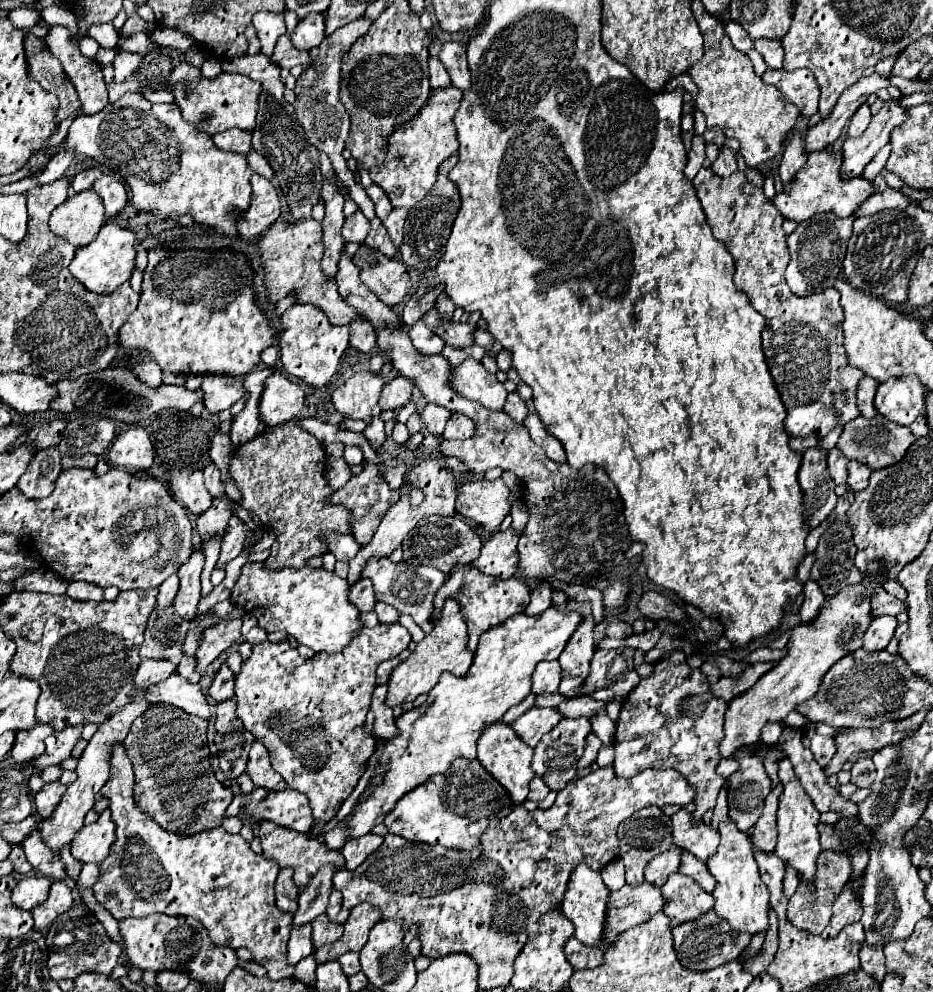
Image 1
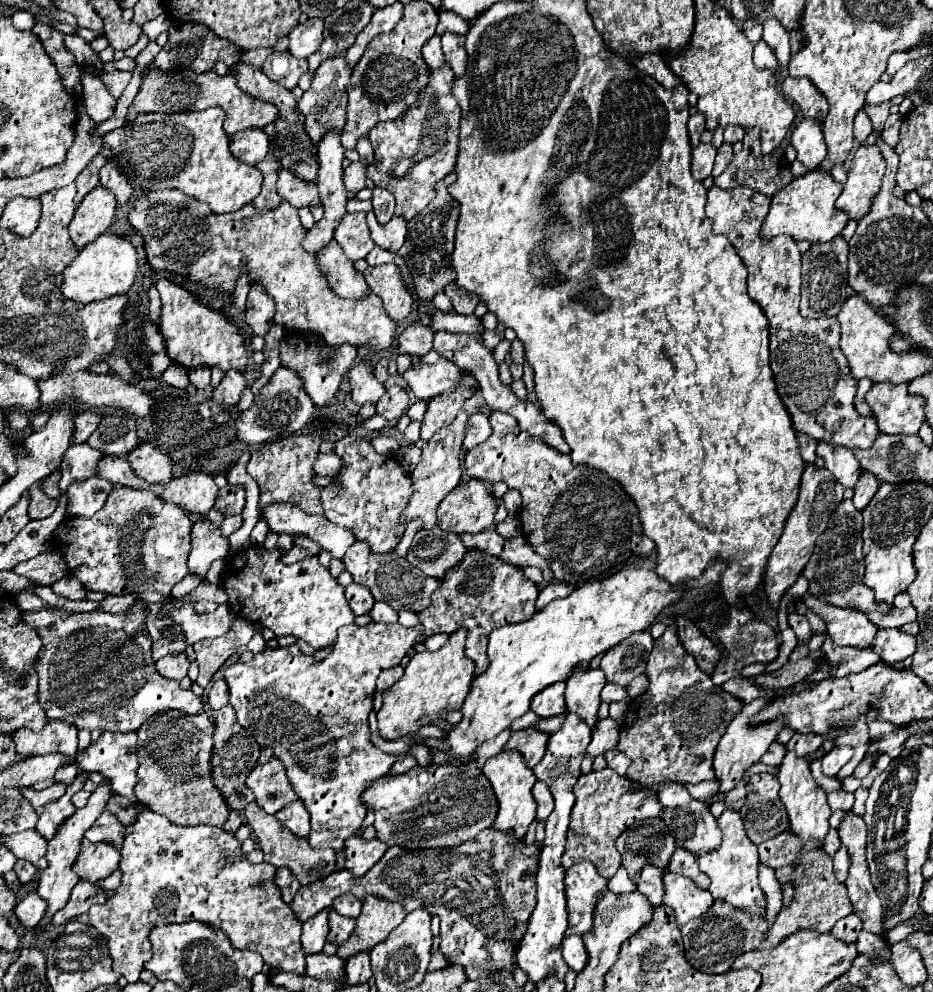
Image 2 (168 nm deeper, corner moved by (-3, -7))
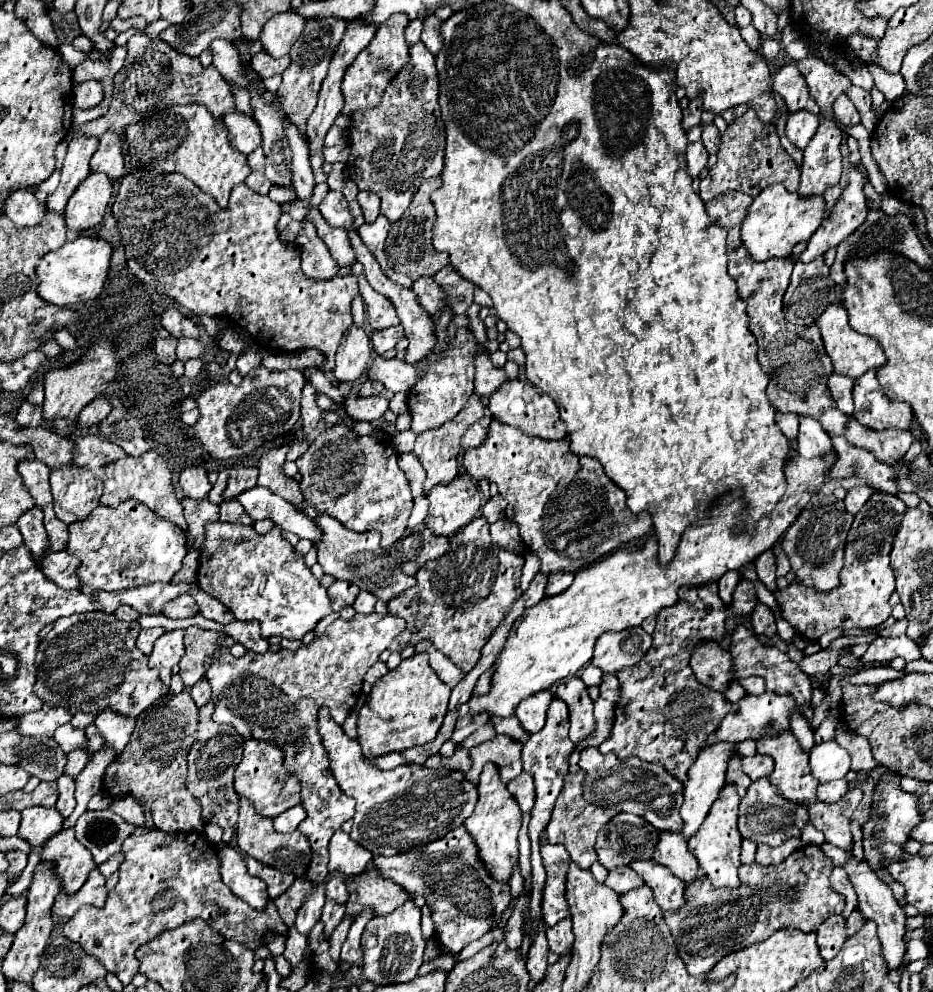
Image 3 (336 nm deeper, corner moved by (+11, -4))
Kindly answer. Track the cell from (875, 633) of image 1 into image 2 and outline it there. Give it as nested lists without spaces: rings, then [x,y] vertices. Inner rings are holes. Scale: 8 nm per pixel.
[[[880,629],[870,649],[878,653],[884,663],[904,661],[916,653],[916,637],[900,629]]]

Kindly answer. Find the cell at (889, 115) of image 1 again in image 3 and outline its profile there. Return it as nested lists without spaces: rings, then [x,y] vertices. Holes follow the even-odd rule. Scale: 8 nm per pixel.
[[[850,164],[848,168],[848,186],[842,190],[840,198],[836,200],[834,208],[828,212],[828,218],[820,224],[820,228],[812,234],[812,238],[808,240],[808,246],[806,250],[800,254],[800,256],[792,256],[792,260],[802,260],[802,262],[810,262],[814,260],[816,256],[822,256],[830,246],[838,246],[844,238],[848,238],[864,220],[866,220],[866,212],[868,212],[868,206],[866,206],[866,196],[864,196],[864,186],[866,186],[868,178],[858,170],[856,164]]]

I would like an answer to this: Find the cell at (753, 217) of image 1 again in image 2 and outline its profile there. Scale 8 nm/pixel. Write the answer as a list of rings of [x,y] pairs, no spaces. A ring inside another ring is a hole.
[[[716,185],[708,191],[708,203],[706,203],[706,215],[714,223],[716,233],[724,233],[730,243],[736,247],[740,259],[748,267],[748,295],[762,307],[770,321],[770,367],[774,373],[776,389],[786,405],[792,425],[796,431],[808,433],[816,441],[828,441],[834,445],[844,445],[848,449],[870,449],[880,433],[874,417],[860,417],[852,405],[856,385],[858,381],[852,379],[848,361],[842,355],[838,341],[840,341],[840,325],[836,317],[822,317],[822,319],[804,319],[798,311],[798,298],[801,287],[802,253],[792,241],[792,237],[776,237],[772,241],[764,241],[760,237],[760,227],[764,217],[770,209],[770,197],[760,195],[748,187],[736,187],[736,189],[718,189]]]

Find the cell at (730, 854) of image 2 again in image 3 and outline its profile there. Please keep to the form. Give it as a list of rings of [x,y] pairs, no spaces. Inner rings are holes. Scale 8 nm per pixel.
[[[726,784],[718,796],[718,800],[712,804],[706,820],[702,822],[702,826],[698,828],[698,832],[694,834],[694,838],[688,838],[688,850],[696,856],[698,866],[702,868],[704,876],[712,882],[714,888],[720,886],[740,886],[740,878],[738,878],[738,868],[740,868],[740,844],[742,844],[742,836],[738,832],[736,820],[738,820],[738,794],[736,788],[732,784]]]

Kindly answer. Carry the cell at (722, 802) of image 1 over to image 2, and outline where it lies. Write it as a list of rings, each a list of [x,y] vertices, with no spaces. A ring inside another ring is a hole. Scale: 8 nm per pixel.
[[[740,781],[728,795],[726,795],[726,807],[732,807],[732,809],[740,809],[744,805],[744,797],[748,795],[748,789],[746,789],[746,781]]]

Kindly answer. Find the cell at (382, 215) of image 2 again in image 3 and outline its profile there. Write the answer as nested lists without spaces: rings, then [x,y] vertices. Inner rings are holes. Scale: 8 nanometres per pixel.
[[[360,192],[356,200],[362,206],[366,222],[374,222],[380,214],[380,198],[374,192]]]

